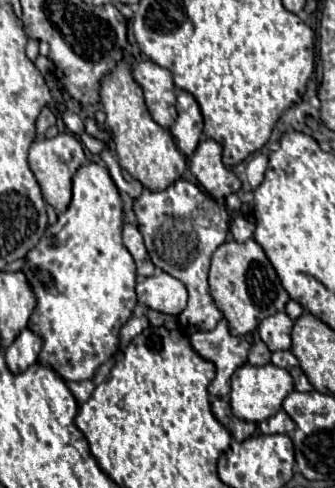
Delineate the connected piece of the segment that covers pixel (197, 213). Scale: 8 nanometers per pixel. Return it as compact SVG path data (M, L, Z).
M178 179L164 191L142 189L142 195L134 199L134 213L152 263L172 277L178 277L188 289L188 307L180 315L182 327L188 333L214 329L222 313L210 295L208 267L216 247L226 241L230 223L226 207L218 205L218 201L206 195L196 183Z

